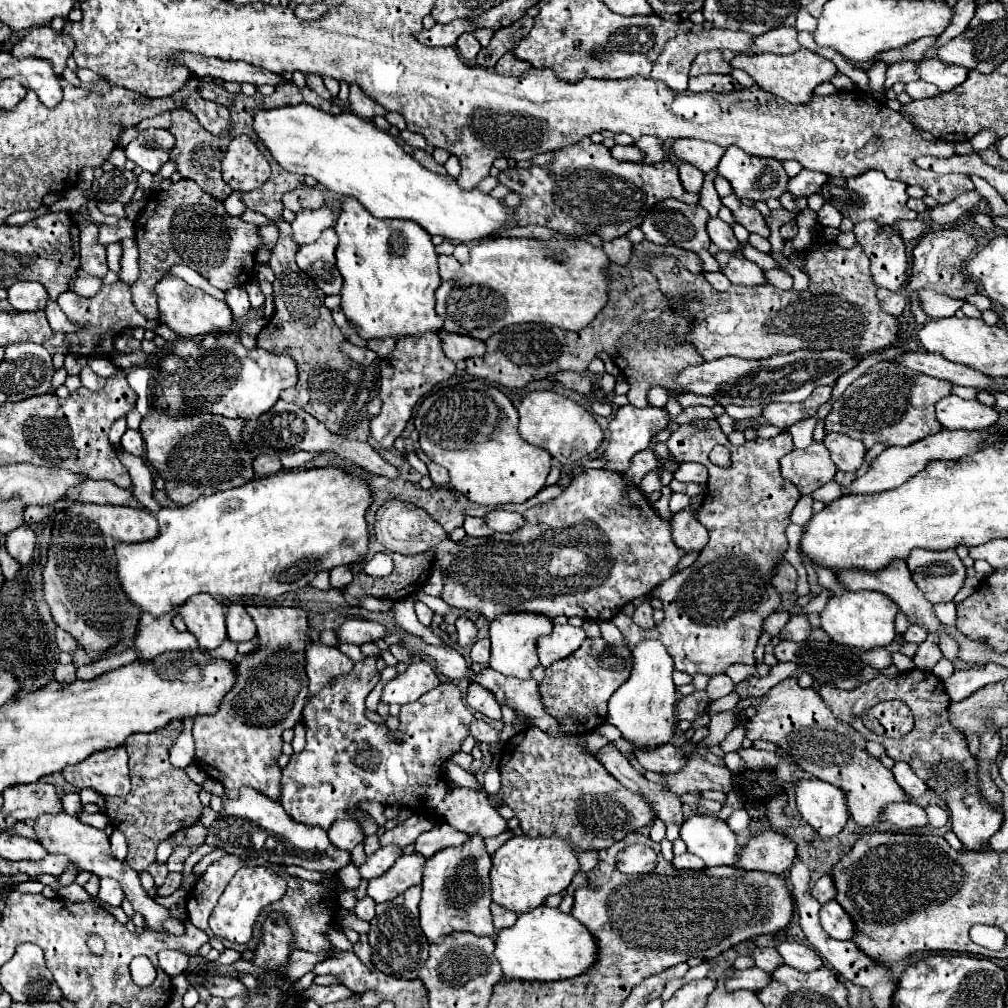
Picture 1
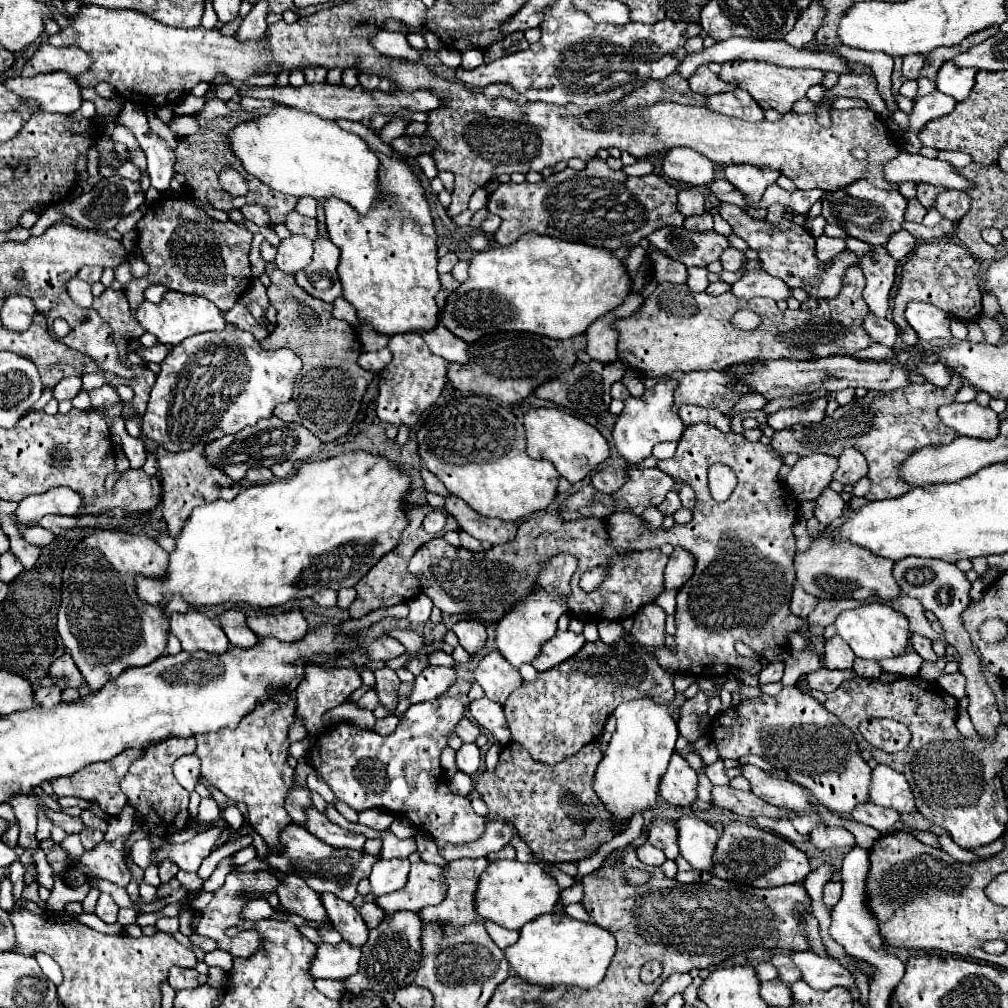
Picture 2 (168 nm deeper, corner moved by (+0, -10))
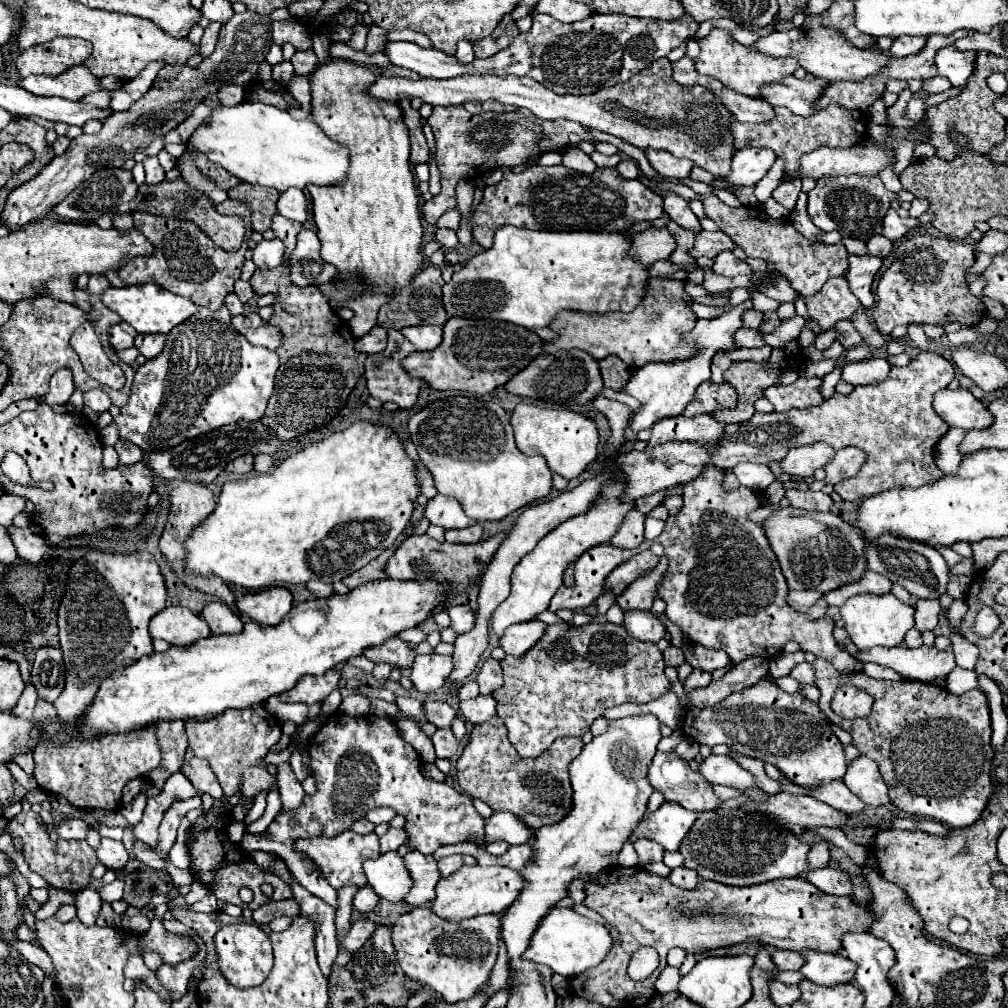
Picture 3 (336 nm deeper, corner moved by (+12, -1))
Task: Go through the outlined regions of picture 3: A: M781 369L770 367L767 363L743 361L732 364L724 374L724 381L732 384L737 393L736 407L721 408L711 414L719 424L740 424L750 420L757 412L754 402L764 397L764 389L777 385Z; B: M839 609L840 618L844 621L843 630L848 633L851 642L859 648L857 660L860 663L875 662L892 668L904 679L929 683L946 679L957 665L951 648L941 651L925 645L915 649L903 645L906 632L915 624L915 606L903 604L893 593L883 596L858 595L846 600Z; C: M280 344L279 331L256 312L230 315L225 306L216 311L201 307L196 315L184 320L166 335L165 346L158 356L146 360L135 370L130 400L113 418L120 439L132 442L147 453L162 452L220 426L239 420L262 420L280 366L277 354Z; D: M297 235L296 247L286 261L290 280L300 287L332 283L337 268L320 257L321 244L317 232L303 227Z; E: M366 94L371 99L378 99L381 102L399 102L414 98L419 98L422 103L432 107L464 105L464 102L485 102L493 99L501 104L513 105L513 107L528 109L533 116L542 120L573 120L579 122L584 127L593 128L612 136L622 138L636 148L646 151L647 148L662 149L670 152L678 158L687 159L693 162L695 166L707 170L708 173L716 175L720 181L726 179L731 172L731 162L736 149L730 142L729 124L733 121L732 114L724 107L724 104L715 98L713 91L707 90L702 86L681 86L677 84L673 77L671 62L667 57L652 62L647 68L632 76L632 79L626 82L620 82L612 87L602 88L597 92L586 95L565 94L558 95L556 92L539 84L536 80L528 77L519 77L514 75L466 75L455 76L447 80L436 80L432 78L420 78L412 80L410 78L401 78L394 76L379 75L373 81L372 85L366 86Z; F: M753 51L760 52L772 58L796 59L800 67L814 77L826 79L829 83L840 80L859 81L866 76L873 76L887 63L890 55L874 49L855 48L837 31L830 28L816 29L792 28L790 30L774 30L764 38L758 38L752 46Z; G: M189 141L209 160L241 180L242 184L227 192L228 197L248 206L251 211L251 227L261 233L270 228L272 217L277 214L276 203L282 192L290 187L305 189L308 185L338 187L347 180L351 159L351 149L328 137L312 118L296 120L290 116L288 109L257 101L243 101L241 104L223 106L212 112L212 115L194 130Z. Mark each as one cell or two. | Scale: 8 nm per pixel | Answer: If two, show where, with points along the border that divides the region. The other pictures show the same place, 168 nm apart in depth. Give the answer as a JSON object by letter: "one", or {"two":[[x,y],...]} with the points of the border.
{"A":"one","B":{"two":[[902,645],[899,644],[892,647],[875,645],[859,651]]},"C":{"two":[[231,315],[231,323],[249,341],[276,351]]},"D":"one","E":"one","F":"one","G":{"two":[[242,183],[264,185],[281,192]]}}

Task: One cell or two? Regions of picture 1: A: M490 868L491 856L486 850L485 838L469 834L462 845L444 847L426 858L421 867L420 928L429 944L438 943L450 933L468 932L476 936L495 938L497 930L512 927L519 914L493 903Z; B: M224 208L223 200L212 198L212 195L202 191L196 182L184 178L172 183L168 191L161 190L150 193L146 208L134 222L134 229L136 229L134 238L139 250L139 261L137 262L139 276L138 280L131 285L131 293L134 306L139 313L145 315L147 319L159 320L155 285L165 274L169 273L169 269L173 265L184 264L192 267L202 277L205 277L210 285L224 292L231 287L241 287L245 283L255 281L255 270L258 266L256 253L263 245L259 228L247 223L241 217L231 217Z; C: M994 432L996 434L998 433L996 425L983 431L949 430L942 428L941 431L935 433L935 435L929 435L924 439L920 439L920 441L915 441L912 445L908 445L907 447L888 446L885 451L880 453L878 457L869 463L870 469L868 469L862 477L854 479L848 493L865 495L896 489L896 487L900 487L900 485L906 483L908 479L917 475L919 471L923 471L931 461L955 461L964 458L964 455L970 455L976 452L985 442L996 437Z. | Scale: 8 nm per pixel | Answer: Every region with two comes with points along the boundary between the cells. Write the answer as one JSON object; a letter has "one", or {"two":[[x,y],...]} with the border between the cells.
{"A":{"two":[[492,902],[489,908],[493,926],[496,930]]},"B":"one","C":"one"}

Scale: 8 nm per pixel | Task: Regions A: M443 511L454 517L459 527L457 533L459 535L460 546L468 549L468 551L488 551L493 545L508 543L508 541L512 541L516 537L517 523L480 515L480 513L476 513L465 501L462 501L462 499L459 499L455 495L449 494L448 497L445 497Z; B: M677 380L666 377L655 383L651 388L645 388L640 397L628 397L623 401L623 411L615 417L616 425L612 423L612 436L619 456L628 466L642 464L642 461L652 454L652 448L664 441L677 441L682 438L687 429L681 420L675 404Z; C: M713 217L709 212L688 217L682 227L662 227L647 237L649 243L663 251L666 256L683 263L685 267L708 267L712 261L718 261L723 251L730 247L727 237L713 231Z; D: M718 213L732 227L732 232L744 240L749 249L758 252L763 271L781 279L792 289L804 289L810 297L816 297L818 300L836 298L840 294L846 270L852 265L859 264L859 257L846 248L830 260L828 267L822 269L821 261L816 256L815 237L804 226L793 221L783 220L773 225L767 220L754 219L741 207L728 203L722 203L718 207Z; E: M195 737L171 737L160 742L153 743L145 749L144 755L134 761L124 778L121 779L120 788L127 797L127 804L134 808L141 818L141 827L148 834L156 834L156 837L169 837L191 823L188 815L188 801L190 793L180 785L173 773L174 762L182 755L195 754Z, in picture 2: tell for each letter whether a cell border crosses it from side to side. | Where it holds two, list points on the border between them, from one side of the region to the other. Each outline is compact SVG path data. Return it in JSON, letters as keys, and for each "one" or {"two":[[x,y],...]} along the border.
{"A":{"two":[[459,530],[463,530],[479,540],[487,540],[492,545]]},"B":"one","C":{"two":[[681,227],[690,231],[712,230]]},"D":"one","E":"one"}

